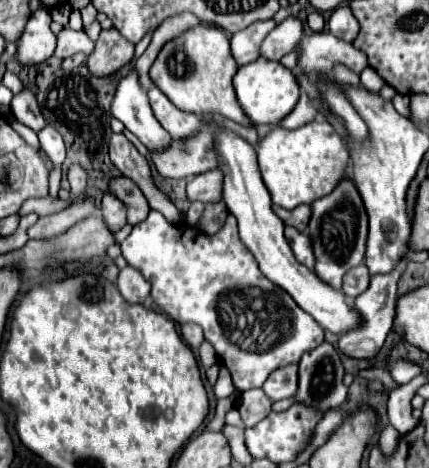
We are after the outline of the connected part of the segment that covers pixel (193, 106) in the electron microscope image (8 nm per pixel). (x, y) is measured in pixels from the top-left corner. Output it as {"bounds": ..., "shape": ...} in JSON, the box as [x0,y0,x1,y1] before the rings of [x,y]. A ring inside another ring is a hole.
{"bounds":[149,23,251,125],"shape":[[[199,23],[187,29],[177,39],[165,43],[165,47],[151,65],[149,77],[181,111],[215,113],[233,119],[237,123],[249,125],[251,121],[245,117],[243,109],[239,109],[233,91],[231,79],[235,73],[237,73],[237,63],[229,51],[227,33],[223,29],[217,29],[215,25]]]}

